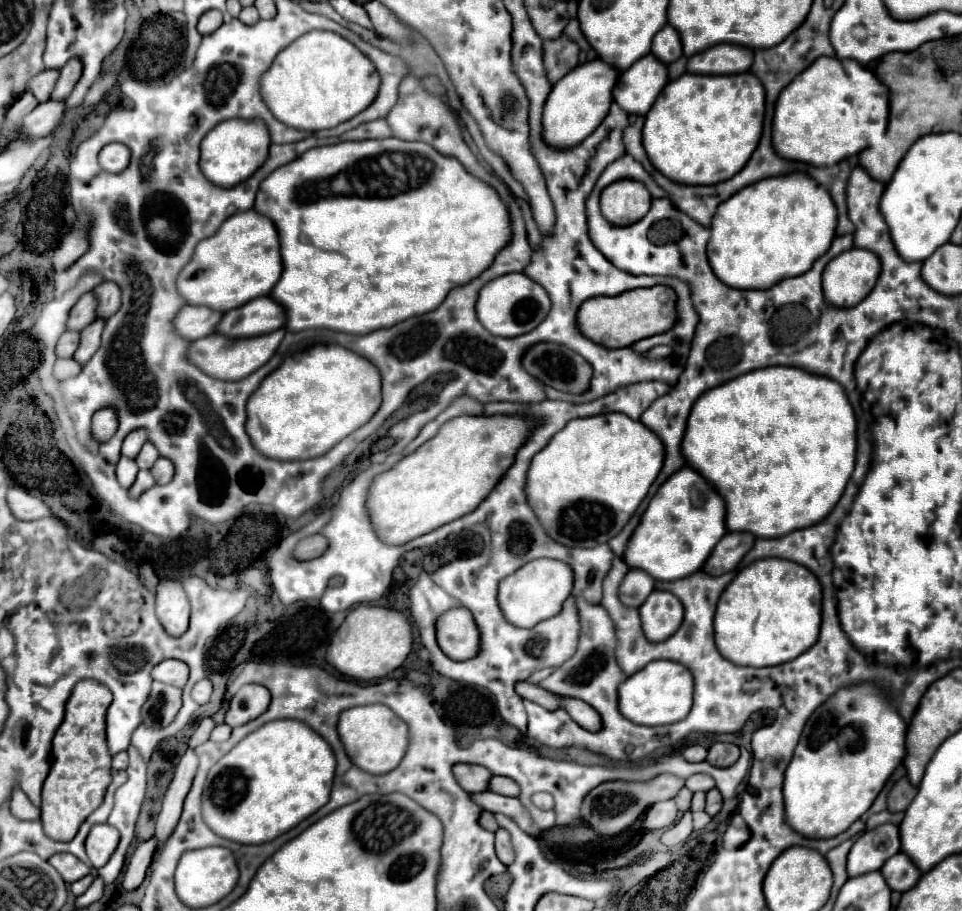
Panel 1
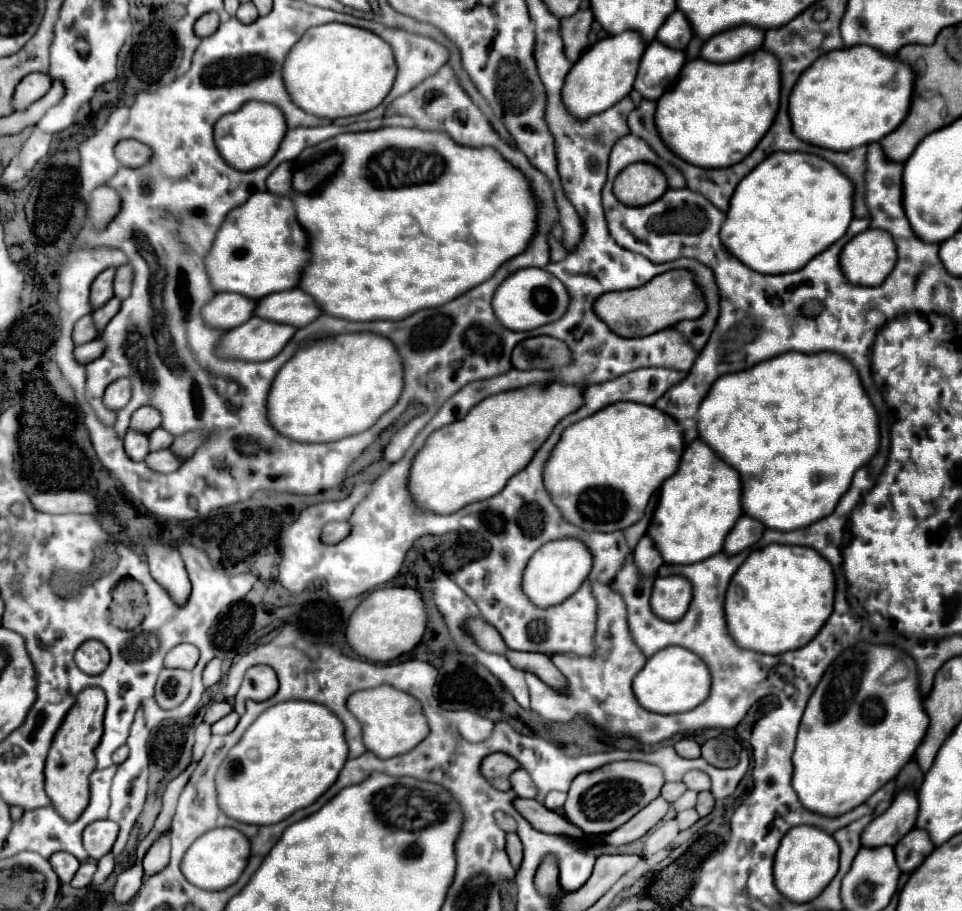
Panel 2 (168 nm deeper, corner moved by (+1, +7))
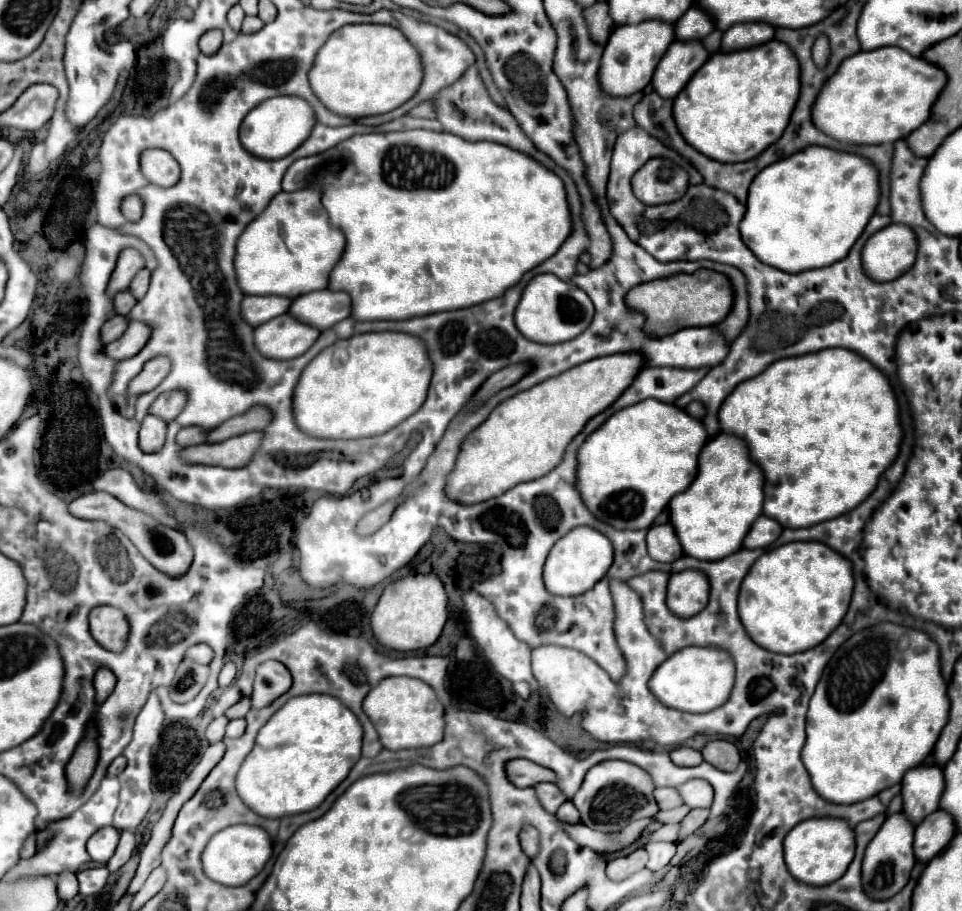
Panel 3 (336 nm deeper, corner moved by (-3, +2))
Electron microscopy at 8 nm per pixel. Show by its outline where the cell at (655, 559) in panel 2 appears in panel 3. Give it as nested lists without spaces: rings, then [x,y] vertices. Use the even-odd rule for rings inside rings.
[[[670,523],[650,527],[646,543],[650,557],[658,563],[674,563],[678,557],[682,557],[682,547]]]

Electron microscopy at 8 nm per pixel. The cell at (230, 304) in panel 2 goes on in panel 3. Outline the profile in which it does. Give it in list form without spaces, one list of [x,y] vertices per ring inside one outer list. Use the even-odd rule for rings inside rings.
[[[246,295],[242,299],[242,305],[240,305],[240,317],[250,327],[258,327],[260,323],[266,323],[266,321],[286,313],[288,305],[290,305],[290,299],[282,299],[282,297],[252,297],[252,295]]]

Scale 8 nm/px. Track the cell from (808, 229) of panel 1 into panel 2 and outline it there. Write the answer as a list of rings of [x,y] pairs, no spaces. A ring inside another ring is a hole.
[[[774,152],[738,184],[720,238],[754,272],[794,272],[846,234],[852,208],[854,184],[832,162],[806,152]]]

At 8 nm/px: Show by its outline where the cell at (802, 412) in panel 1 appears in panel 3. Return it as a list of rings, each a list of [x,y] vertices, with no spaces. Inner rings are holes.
[[[842,349],[818,351],[814,355],[782,359],[778,363],[770,365],[766,371],[762,371],[754,379],[742,381],[728,395],[728,399],[722,403],[722,407],[718,411],[718,423],[720,423],[722,433],[734,435],[734,437],[744,437],[748,451],[750,451],[750,459],[762,469],[764,479],[766,479],[766,483],[764,483],[764,515],[768,515],[770,519],[776,519],[782,527],[788,527],[788,529],[812,527],[816,523],[822,523],[826,519],[834,519],[842,513],[850,511],[850,507],[856,507],[866,495],[870,495],[870,491],[874,491],[874,483],[878,483],[878,475],[896,459],[898,445],[900,445],[898,439],[902,439],[902,429],[898,423],[898,403],[892,393],[892,387],[888,385],[888,379],[878,369],[870,367],[866,363],[866,359],[854,355],[852,351],[842,351]]]

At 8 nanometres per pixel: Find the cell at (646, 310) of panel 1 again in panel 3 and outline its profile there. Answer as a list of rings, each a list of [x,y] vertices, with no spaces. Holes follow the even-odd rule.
[[[700,269],[692,275],[680,273],[668,279],[656,279],[630,289],[624,297],[628,309],[638,311],[646,317],[642,331],[650,337],[666,337],[686,327],[718,325],[732,307],[732,289],[724,275],[708,269]]]

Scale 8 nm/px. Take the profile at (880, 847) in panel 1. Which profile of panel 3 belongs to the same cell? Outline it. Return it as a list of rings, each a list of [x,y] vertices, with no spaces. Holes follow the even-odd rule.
[[[914,767],[902,779],[902,813],[912,825],[920,825],[938,809],[944,779],[940,767]]]

